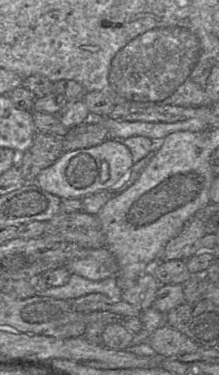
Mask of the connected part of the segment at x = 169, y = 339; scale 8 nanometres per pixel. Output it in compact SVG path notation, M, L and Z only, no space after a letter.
M168 324L157 328L149 337L148 343L161 358L194 353L200 347L185 334Z

